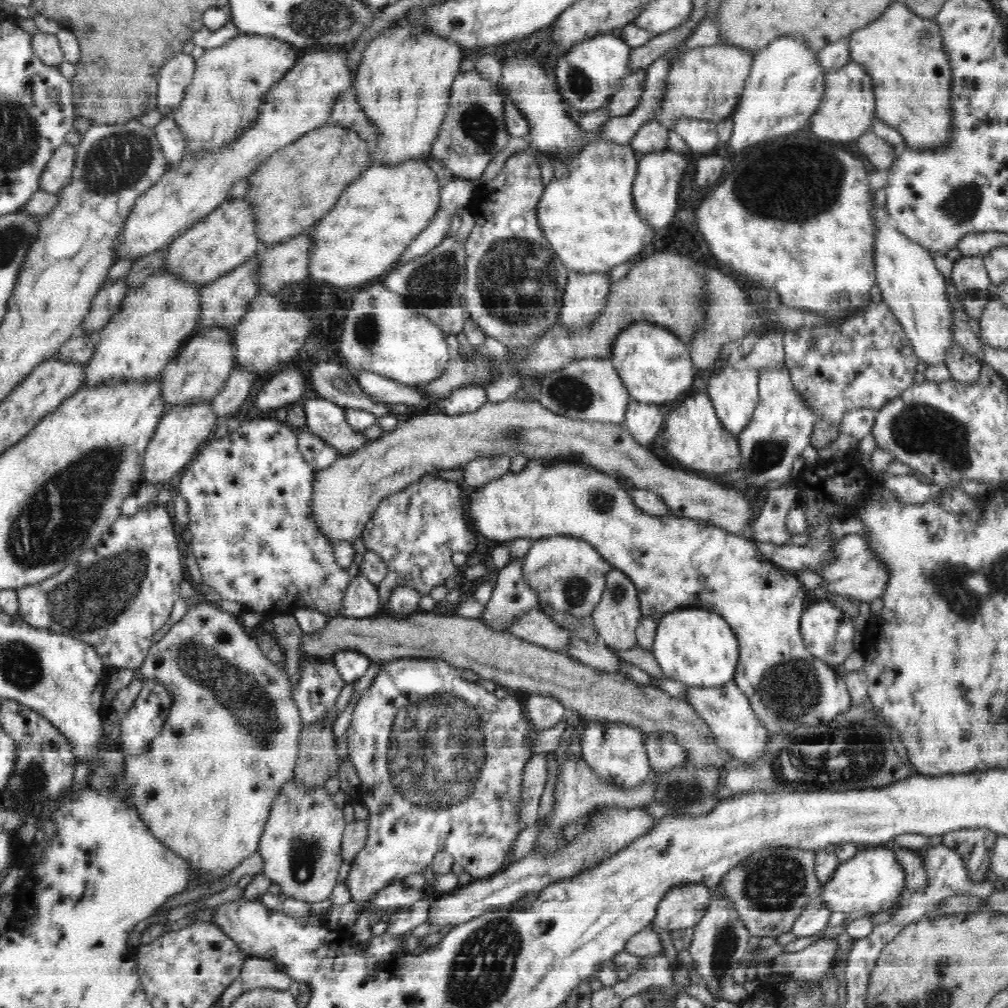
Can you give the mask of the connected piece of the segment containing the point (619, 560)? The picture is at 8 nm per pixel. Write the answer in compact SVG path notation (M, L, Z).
M537 462L526 464L520 472L508 470L500 478L487 482L470 492L470 518L475 532L500 544L513 538L538 542L545 538L576 538L583 540L600 554L609 566L624 572L639 593L644 618L659 622L666 615L687 608L700 608L722 616L734 630L740 644L739 667L735 683L748 696L752 710L769 734L793 732L798 727L817 727L835 720L850 709L847 678L836 675L835 668L814 659L801 638L802 610L808 602L804 590L786 569L764 558L753 541L745 535L722 530L703 520L682 519L674 515L658 517L641 511L624 487L623 481L601 474L581 462Z

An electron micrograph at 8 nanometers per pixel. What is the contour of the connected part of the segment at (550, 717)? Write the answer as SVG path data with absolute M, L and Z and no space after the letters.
M527 695L521 699L525 716L531 722L534 730L548 730L564 720L564 705L551 696Z

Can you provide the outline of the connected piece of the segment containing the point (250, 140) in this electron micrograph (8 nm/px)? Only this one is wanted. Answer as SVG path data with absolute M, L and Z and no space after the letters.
M318 50L318 52L306 52L298 55L294 67L288 71L288 80L272 92L272 100L268 100L268 108L264 108L264 116L260 116L260 124L232 148L232 152L224 152L224 156L212 156L212 160L200 160L200 164L184 164L180 162L172 165L161 178L151 186L139 199L136 200L129 212L124 225L121 228L116 244L114 244L113 262L120 259L128 259L132 263L141 256L169 248L180 236L192 227L199 220L206 218L212 211L216 210L228 198L228 192L236 182L247 179L252 175L264 162L272 156L273 152L278 149L293 144L304 134L328 125L330 123L332 108L335 106L338 96L344 90L352 87L352 74L348 67L348 51Z

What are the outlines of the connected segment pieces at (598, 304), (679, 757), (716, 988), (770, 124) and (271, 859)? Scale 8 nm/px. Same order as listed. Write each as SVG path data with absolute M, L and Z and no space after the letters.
M571 271L563 294L559 324L577 329L590 325L604 310L611 289L608 273L577 273Z
M645 734L647 757L652 771L664 772L679 769L688 757L672 735Z
M718 883L711 894L708 912L693 928L693 940L688 949L695 971L705 980L705 986L714 998L740 1004L749 996L743 985L737 984L732 978L734 969L740 966L740 960L746 954L748 940L750 940L748 930L745 930L740 918L733 912L731 902L721 894L721 886Z
M786 36L772 40L754 56L740 103L732 114L733 132L727 143L730 154L809 127L824 93L825 74L816 54L801 38Z
M292 776L290 782L282 788L280 796L272 811L268 815L266 828L263 832L258 852L264 861L264 874L271 882L280 885L282 893L292 898L313 902L322 902L332 894L332 889L338 882L338 874L343 864L342 838L347 827L343 808L338 808L334 801L334 795L330 794L324 785L306 789L304 785L298 785Z

